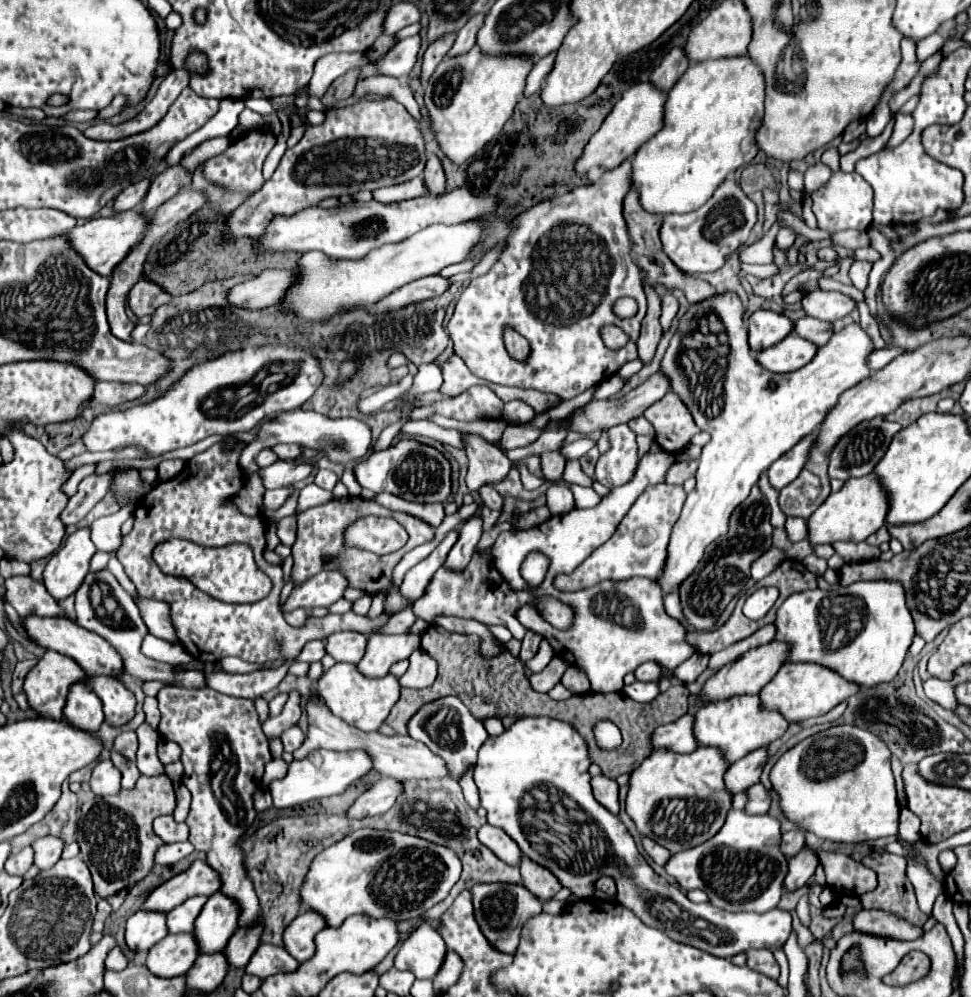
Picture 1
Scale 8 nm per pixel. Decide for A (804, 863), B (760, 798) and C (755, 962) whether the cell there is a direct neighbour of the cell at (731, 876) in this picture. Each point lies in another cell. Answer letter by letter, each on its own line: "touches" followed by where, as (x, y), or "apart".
A: touches (785, 875)
B: touches (753, 814)
C: apart

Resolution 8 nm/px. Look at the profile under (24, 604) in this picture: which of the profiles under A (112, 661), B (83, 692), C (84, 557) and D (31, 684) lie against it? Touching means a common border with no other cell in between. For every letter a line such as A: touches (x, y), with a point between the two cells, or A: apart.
A: touches (46, 616)
B: apart
C: touches (49, 592)
D: apart

